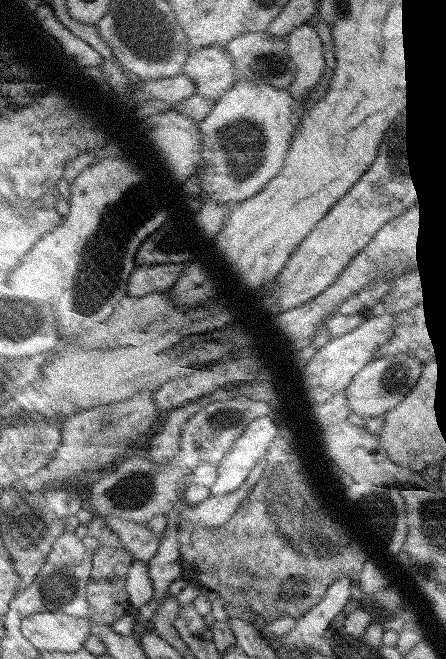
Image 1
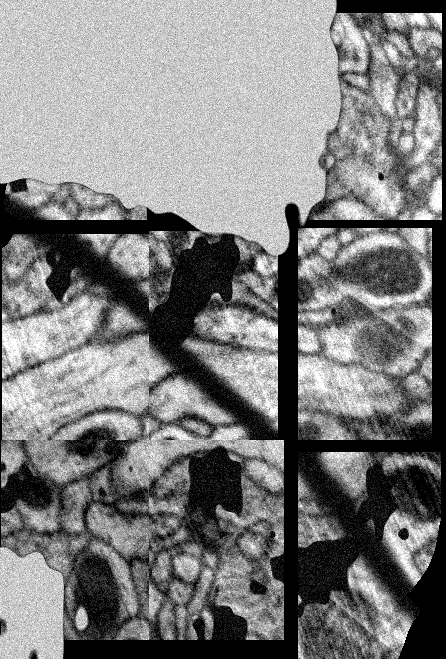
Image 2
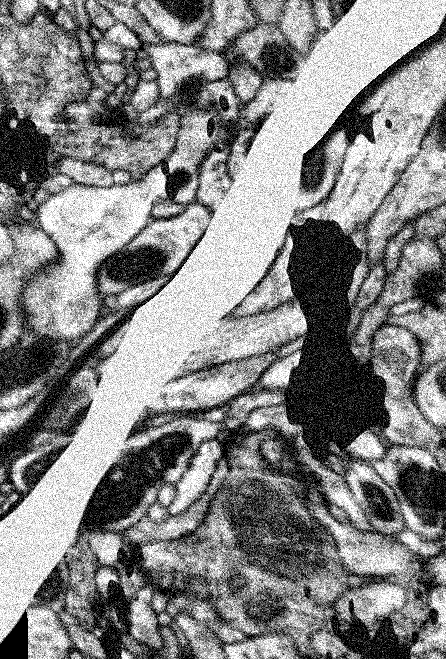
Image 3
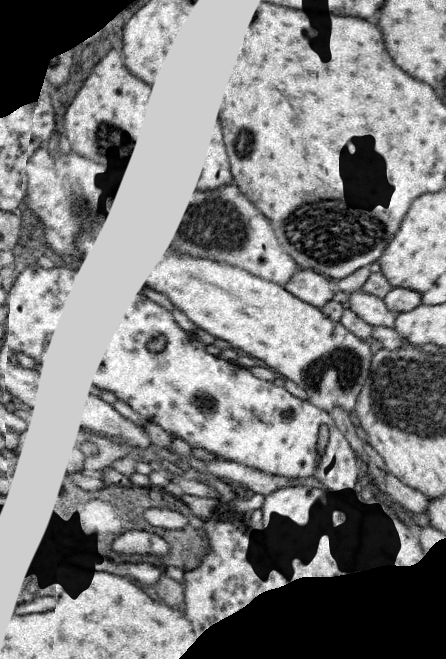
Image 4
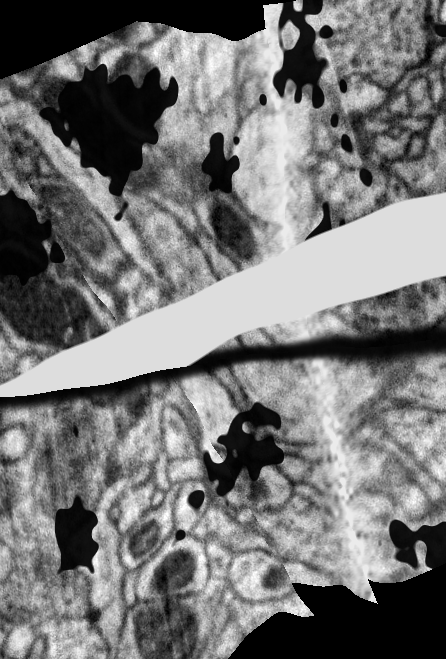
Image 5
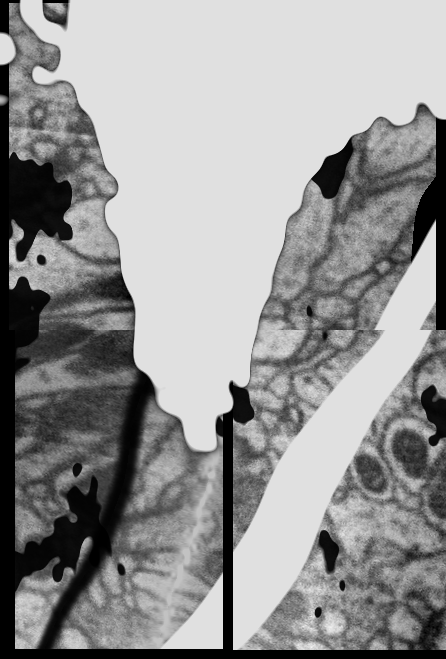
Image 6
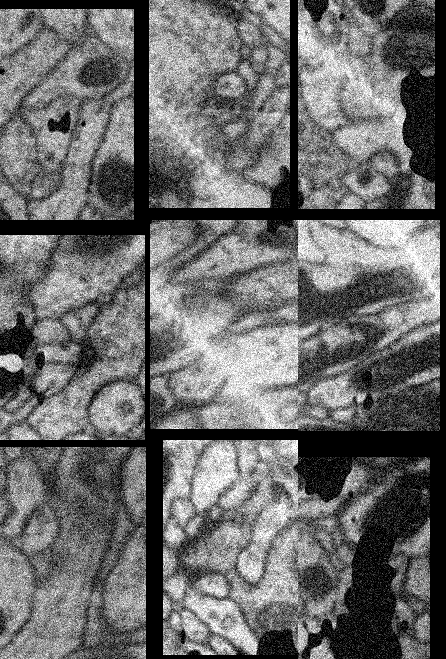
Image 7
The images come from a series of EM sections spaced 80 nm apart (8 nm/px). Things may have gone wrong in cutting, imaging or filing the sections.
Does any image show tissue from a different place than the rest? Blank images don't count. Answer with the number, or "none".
4

